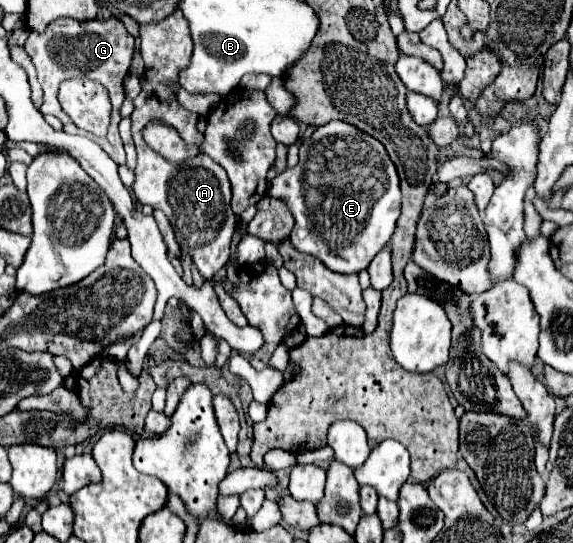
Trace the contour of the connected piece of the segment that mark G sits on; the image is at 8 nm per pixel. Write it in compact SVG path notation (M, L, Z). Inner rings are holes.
M114 17L84 21L82 25L84 27L78 27L78 21L74 21L74 19L58 19L58 21L50 23L48 29L42 35L36 33L36 31L30 31L30 35L28 35L26 43L24 43L24 49L30 55L30 59L32 59L34 67L36 67L36 73L38 73L38 81L40 81L40 85L44 89L44 105L40 107L40 111L56 115L62 121L66 133L86 135L86 137L94 139L118 165L124 165L126 155L124 155L124 143L122 143L120 133L118 133L118 123L122 119L120 117L120 107L122 107L122 101L124 101L122 81L128 75L128 69L130 69L130 63L132 63L134 37ZM72 77L94 79L94 81L100 81L108 89L110 101L112 101L112 123L110 123L108 135L104 139L92 137L86 131L78 129L72 123L72 119L66 113L62 113L62 107L58 105L56 93L58 93L60 83L66 81L66 79L72 79Z

